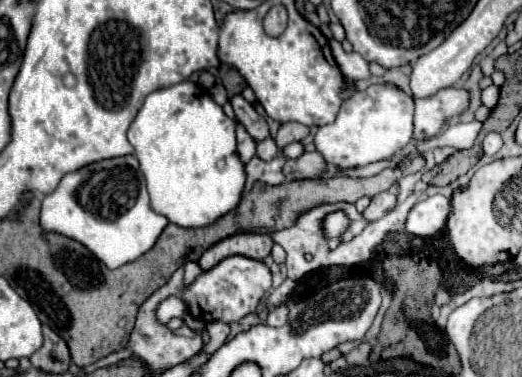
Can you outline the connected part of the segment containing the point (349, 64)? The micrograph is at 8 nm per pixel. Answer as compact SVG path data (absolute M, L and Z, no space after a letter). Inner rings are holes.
M335 39L330 40L329 45L332 55L335 61L339 63L341 73L343 73L345 77L349 77L349 79L353 79L353 81L371 77L371 73L369 73L369 65L367 65L367 61L365 61L359 53L355 53L355 51L345 53L341 43Z

